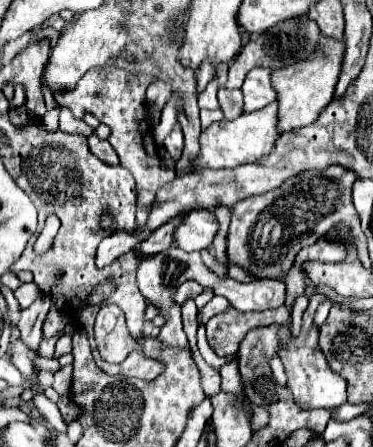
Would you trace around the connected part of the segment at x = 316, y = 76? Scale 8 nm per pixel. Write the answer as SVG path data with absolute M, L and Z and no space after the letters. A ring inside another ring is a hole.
M321 36L315 52L311 52L305 60L299 60L287 68L273 70L273 86L279 94L279 128L281 132L291 132L301 126L309 126L321 110L333 100L335 84L339 80L343 58L345 58L345 40L333 40L331 36Z

